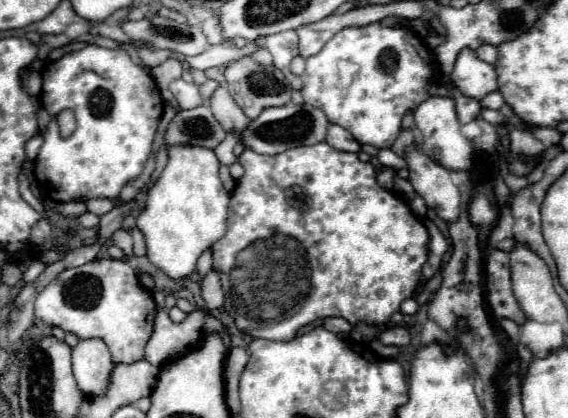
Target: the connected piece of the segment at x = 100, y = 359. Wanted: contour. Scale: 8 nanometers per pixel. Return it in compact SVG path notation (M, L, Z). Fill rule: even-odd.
M101 338L79 340L73 348L73 376L85 396L105 392L111 370L113 360Z

